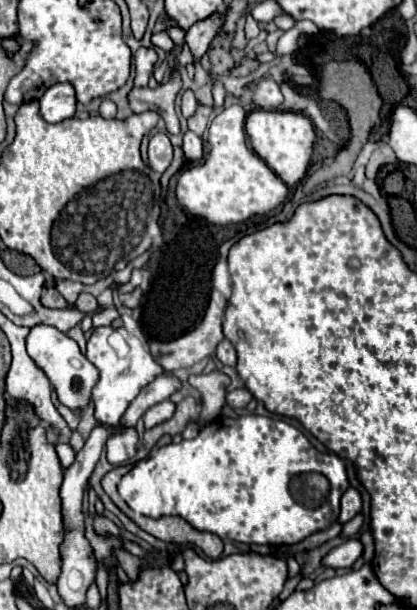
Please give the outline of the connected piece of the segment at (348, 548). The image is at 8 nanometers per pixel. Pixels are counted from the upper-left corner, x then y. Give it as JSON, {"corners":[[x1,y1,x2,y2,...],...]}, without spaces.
{"corners":[[348,539,342,545,334,547,328,555,324,555,322,565,332,569,348,569,360,555,362,555,362,543,358,539]]}

